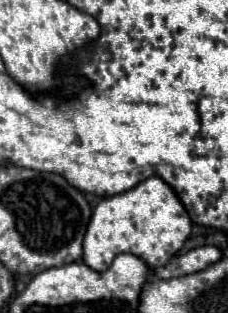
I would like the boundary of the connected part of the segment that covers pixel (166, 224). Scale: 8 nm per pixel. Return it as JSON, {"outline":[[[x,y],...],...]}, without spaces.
{"outline":[[[150,176],[144,182],[136,184],[134,188],[130,188],[130,190],[126,190],[122,194],[104,198],[104,200],[98,202],[98,206],[94,208],[94,212],[90,216],[86,234],[84,234],[84,244],[82,244],[84,246],[84,254],[82,254],[82,260],[92,270],[102,272],[102,270],[108,270],[110,268],[110,262],[118,254],[128,252],[128,254],[134,254],[134,256],[142,258],[148,266],[160,268],[160,266],[168,264],[168,260],[182,248],[182,244],[190,236],[190,232],[192,232],[192,222],[190,222],[190,218],[188,218],[182,202],[174,194],[174,190],[162,178]]]}

